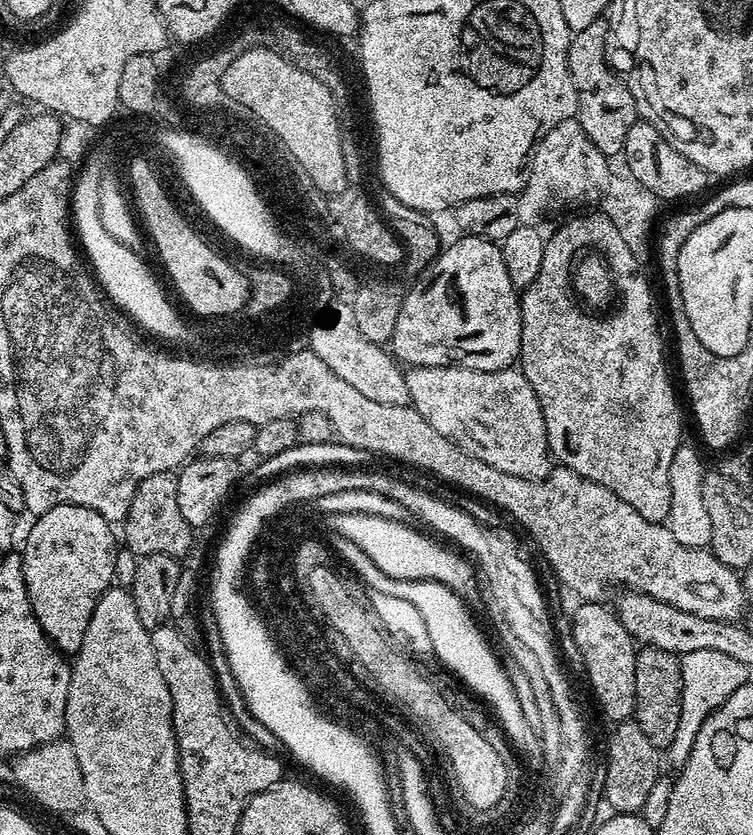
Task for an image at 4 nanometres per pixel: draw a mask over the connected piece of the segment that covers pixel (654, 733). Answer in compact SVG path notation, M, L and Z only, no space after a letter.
M644 646L636 653L636 669L634 670L634 686L636 687L636 710L634 719L636 725L654 742L654 746L666 750L674 740L674 733L678 730L678 717L682 715L682 666L680 657L674 652L658 650L651 646Z

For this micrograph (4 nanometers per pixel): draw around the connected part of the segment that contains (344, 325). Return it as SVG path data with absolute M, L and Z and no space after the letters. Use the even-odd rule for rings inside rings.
M351 315L336 316L333 320L322 323L312 324L306 336L307 347L314 354L318 354L318 358L322 358L322 362L326 362L326 366L330 366L330 370L334 370L334 374L342 378L342 382L354 386L358 394L372 399L373 402L386 402L386 406L409 406L406 378L391 351L362 338L362 334L358 334L354 326ZM392 392L400 392L400 400L392 400Z

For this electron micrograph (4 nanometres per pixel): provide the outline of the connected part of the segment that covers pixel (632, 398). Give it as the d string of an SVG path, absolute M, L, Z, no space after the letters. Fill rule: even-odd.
M592 216L591 219L576 220L575 223L568 224L564 231L560 231L559 235L555 236L555 240L545 240L544 245L546 246L546 254L542 254L542 270L538 270L538 278L534 278L534 282L530 282L530 286L523 289L520 296L522 338L520 339L518 367L530 382L530 386L534 386L534 392L538 394L538 400L542 406L544 421L546 422L548 450L563 467L574 470L579 476L592 482L598 482L609 488L614 494L618 494L618 498L622 498L622 502L634 506L634 510L638 510L638 514L642 514L642 518L646 518L655 524L665 523L670 514L670 462L674 462L674 454L685 439L684 416L686 420L686 412L685 409L684 412L680 409L680 400L676 397L676 388L672 385L672 376L668 373L667 362L664 361L664 340L660 337L660 320L656 317L655 306L652 305L652 288L648 285L647 278L640 273L641 261L636 260L635 256L629 253L624 241L617 235L612 224L609 224L608 220L601 219L601 216ZM595 243L598 243L600 248L604 248L600 256L607 260L608 267L612 270L615 287L619 291L620 288L624 291L620 296L620 300L624 305L613 316L587 316L583 312L585 309L578 303L572 289L574 261L580 256L578 249L581 248L581 245L593 245Z

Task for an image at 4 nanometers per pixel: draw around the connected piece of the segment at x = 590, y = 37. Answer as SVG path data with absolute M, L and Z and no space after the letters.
M603 19L595 20L573 35L568 69L576 87L576 107L582 130L602 154L615 158L623 153L626 133L634 126L638 113L628 85L610 63L610 28L604 23Z

